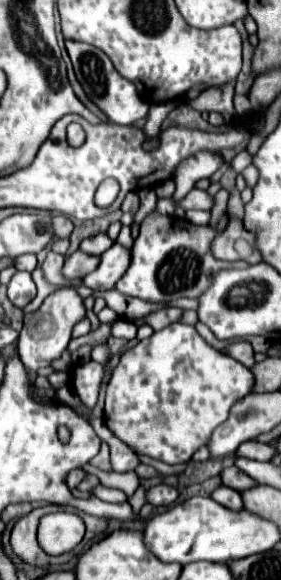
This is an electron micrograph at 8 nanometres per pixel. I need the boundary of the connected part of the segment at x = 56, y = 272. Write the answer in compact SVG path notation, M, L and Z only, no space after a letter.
M50 250L48 256L46 256L46 260L42 262L42 270L44 270L46 280L55 286L65 286L66 284L70 284L71 286L82 286L82 279L64 280L64 278L62 278L62 274L60 274L62 264L64 264L64 256Z

